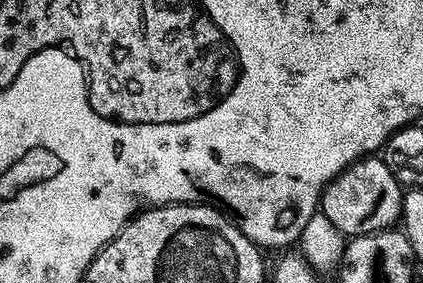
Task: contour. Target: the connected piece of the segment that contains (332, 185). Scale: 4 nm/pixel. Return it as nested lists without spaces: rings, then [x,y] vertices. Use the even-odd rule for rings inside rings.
[[[372,155],[355,161],[327,184],[319,198],[319,209],[340,233],[348,238],[360,237],[362,233],[392,228],[402,218],[404,192],[382,156]]]

